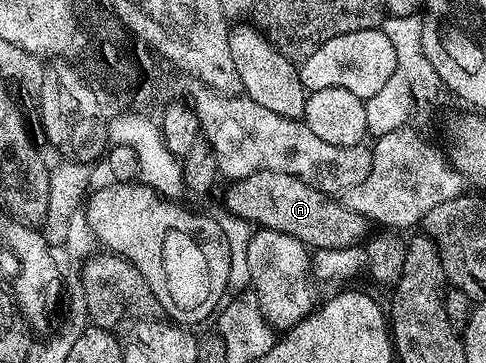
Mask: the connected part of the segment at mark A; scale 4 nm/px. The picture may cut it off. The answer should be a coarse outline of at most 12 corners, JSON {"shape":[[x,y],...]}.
{"shape":[[289,172],[234,179],[227,210],[308,248],[349,248],[365,216]]}

